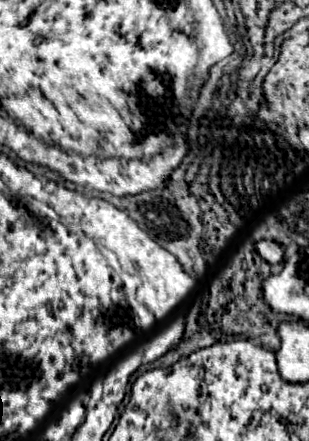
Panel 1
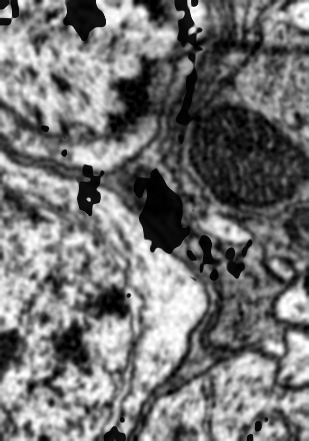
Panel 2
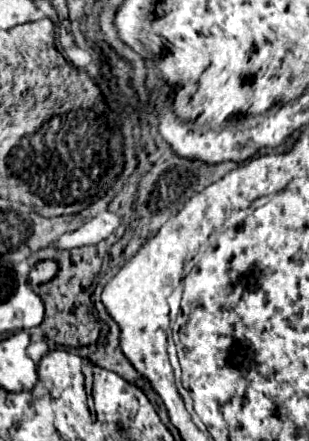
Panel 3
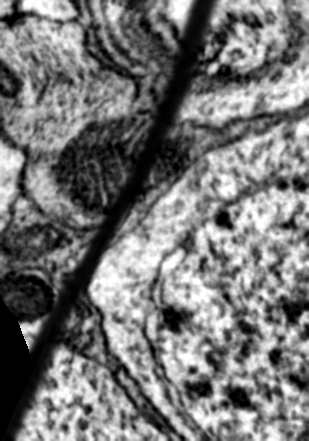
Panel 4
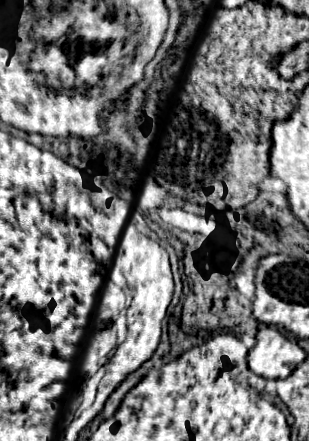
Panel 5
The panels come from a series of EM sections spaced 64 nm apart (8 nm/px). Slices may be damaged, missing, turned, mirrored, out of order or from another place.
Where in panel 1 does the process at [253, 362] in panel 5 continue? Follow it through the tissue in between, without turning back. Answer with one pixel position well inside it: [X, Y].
[301, 359]

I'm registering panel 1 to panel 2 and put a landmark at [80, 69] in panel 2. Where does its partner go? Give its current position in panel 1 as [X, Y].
[89, 76]

